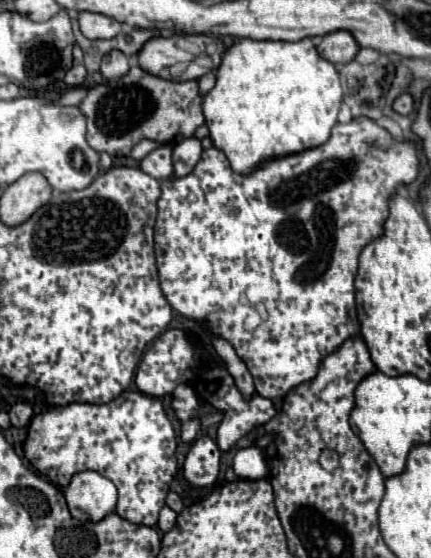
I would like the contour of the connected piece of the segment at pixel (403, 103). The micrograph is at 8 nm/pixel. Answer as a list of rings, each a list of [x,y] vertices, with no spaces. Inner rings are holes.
[[[403,93],[393,101],[393,111],[397,111],[399,115],[409,115],[413,111],[413,97]]]

